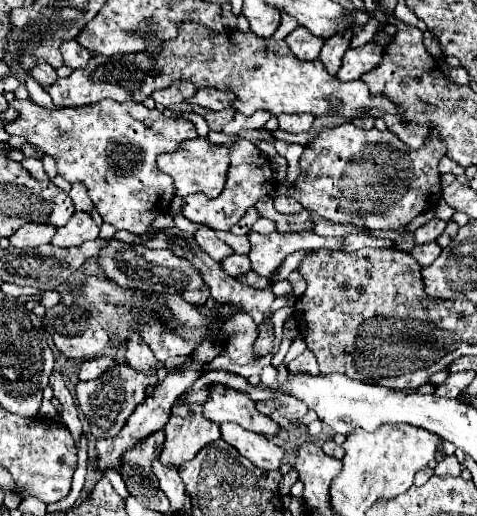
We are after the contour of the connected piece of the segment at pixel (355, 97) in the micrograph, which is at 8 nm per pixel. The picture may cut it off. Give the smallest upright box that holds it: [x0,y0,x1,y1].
[45,23,401,117]

